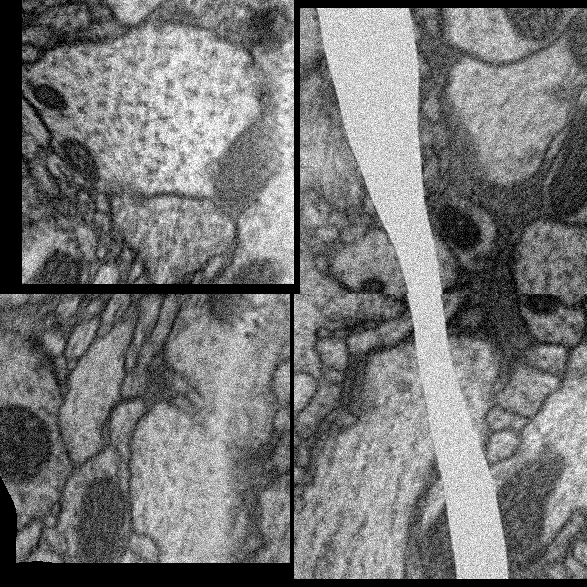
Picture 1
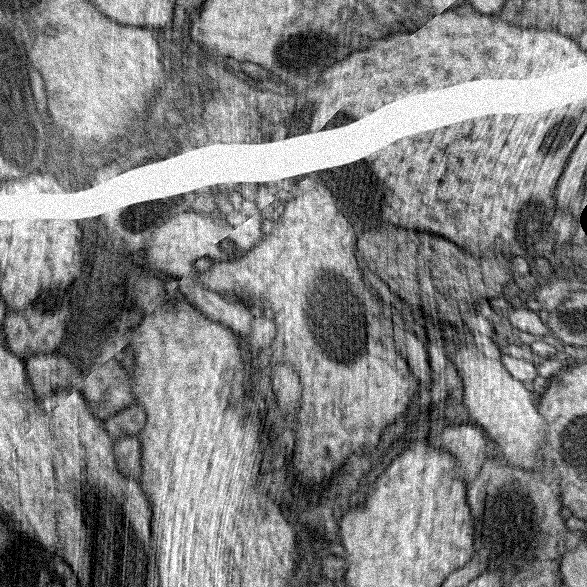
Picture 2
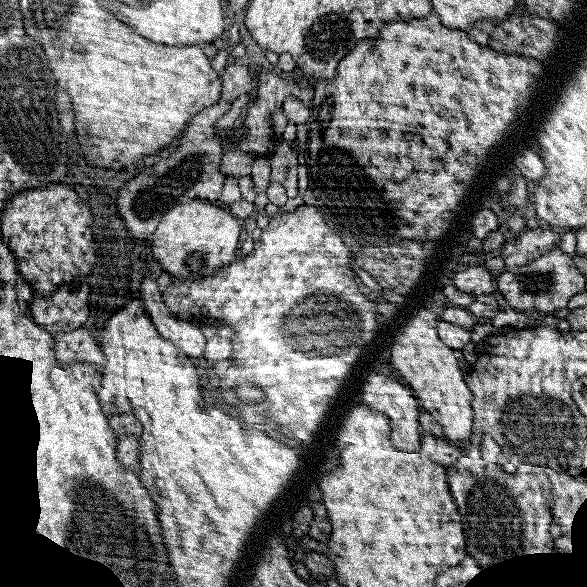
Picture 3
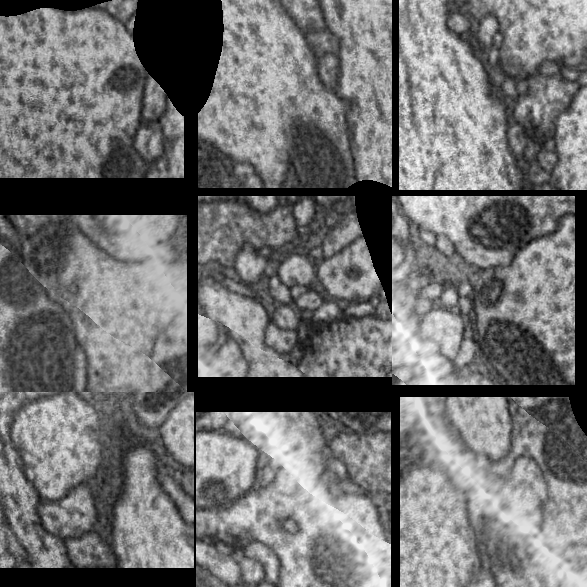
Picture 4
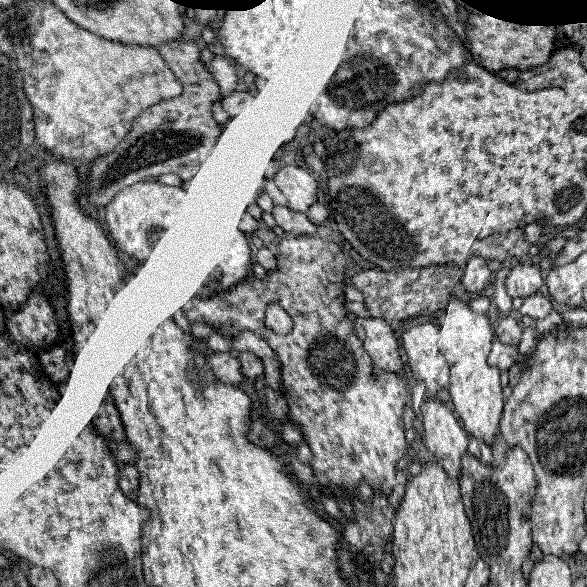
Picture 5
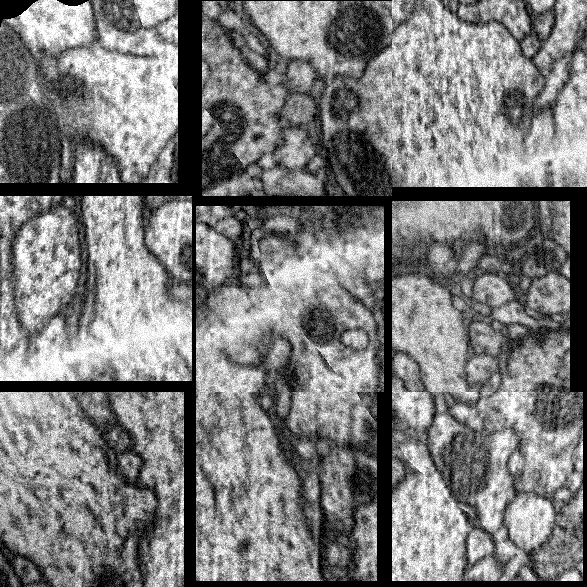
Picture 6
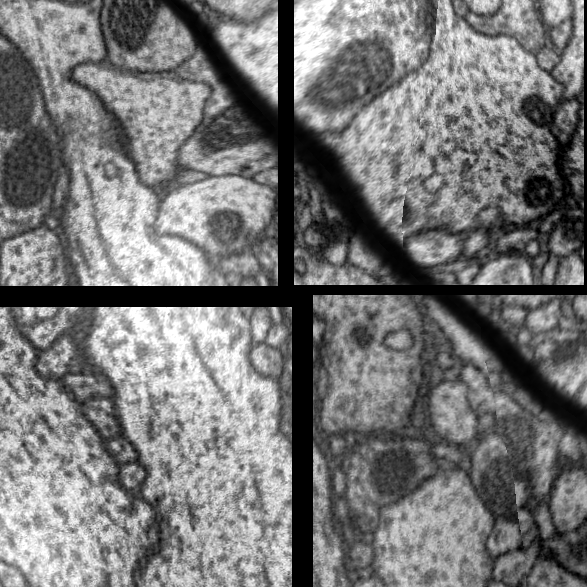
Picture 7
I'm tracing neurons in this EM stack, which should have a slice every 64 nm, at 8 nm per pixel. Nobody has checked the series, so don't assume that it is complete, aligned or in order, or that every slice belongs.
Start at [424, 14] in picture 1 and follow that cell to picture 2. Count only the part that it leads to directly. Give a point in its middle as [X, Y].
[189, 0]

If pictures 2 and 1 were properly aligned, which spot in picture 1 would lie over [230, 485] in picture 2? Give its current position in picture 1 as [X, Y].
[335, 484]

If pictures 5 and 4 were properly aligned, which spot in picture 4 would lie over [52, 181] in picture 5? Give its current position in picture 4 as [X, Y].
[111, 393]

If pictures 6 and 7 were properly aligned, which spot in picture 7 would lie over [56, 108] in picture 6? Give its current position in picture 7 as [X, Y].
[58, 125]

